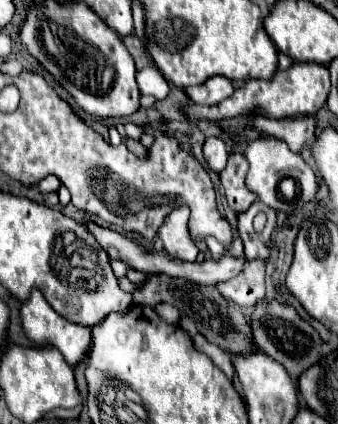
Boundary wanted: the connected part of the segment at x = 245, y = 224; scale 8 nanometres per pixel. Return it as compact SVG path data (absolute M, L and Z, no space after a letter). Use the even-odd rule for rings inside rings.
M259 200L247 212L239 214L239 236L245 244L247 258L263 258L263 260L269 258L269 242L271 242L273 228L275 228L275 210L261 204ZM259 212L263 212L267 216L267 224L265 224L263 232L255 232L255 228L253 228L253 218Z

